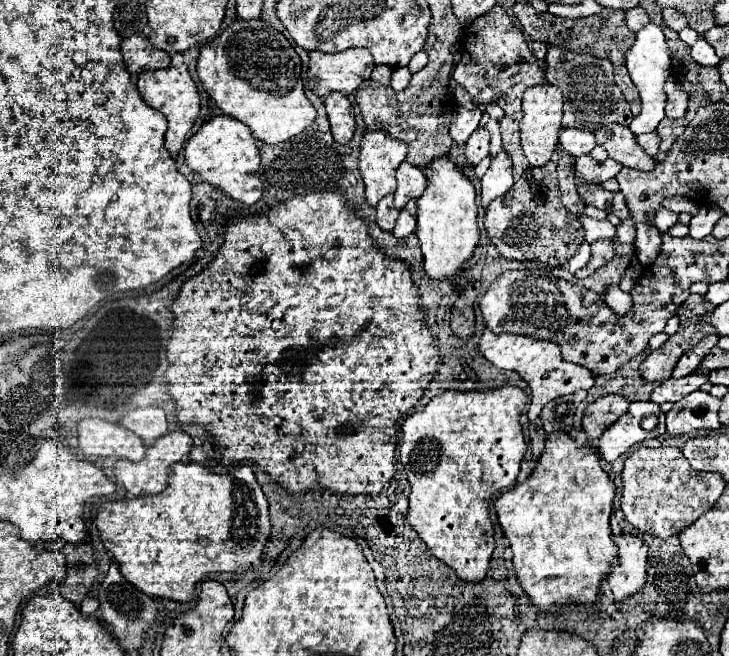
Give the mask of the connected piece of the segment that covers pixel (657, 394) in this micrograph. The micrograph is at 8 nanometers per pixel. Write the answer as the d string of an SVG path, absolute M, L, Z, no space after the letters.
M694 372L694 374L684 376L684 378L680 378L680 380L676 380L676 378L664 380L664 382L660 382L660 384L654 388L650 400L656 402L656 404L678 402L678 400L684 398L686 394L690 394L690 392L694 392L694 390L700 390L700 386L702 386L704 382L708 382L708 374L704 374L704 372Z

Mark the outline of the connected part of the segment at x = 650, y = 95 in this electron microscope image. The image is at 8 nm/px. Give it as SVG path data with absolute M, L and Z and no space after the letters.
M648 24L636 34L634 46L626 52L626 68L630 72L632 82L636 84L638 92L640 92L640 100L642 100L642 112L632 120L632 124L628 128L636 136L644 134L644 132L654 132L656 126L660 124L660 120L666 116L664 114L664 106L666 106L664 82L670 76L670 50L668 50L668 44L666 44L666 38L664 38L660 26Z

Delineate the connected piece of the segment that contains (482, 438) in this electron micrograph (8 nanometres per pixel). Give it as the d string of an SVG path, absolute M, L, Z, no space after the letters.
M502 386L502 388L494 388L494 390L486 390L486 392L456 392L456 390L446 390L438 396L434 396L428 406L422 410L422 412L414 412L412 416L406 418L404 426L402 426L402 446L400 446L400 462L404 464L404 470L408 474L408 482L410 482L410 508L408 508L408 522L410 526L418 532L418 536L426 542L426 546L432 550L432 554L446 562L456 574L458 578L466 580L466 582L476 582L476 576L484 576L486 570L488 570L488 562L490 562L490 556L494 552L494 526L490 522L490 498L496 494L496 492L502 492L502 490L508 490L510 486L516 484L516 476L520 472L520 462L524 458L524 452L526 452L526 440L524 440L524 434L522 434L522 426L520 426L520 414L526 406L526 394L524 390L516 388L516 386Z

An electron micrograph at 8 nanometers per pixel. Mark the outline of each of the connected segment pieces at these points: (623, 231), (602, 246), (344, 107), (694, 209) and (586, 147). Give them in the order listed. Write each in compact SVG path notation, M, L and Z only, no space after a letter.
M628 218L628 220L622 220L618 226L616 226L616 230L618 230L618 240L622 242L622 244L626 244L626 246L630 246L630 244L634 244L634 232L636 232L636 224L632 224L634 220L632 218Z
M600 240L592 244L592 256L584 268L580 268L574 276L576 278L588 278L592 276L600 266L604 266L614 256L614 242L612 240Z
M332 92L324 98L324 106L326 106L326 116L330 122L330 130L332 130L334 140L338 144L348 144L354 136L354 130L356 130L354 112L352 112L348 98L340 92Z
M670 196L670 198L664 198L664 204L662 204L666 210L672 210L676 214L680 212L688 212L690 216L698 214L698 204L690 198L684 198L684 196Z
M566 128L566 130L560 132L560 144L562 144L562 148L568 154L572 154L574 158L578 158L582 154L590 154L596 148L596 138L588 130Z

